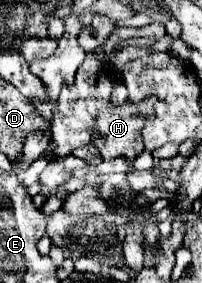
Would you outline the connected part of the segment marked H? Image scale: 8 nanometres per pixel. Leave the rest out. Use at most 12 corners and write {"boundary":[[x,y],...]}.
{"boundary":[[87,52],[61,90],[51,132],[59,154],[93,144],[105,162],[133,162],[155,118],[141,102],[113,104],[123,80]]}

